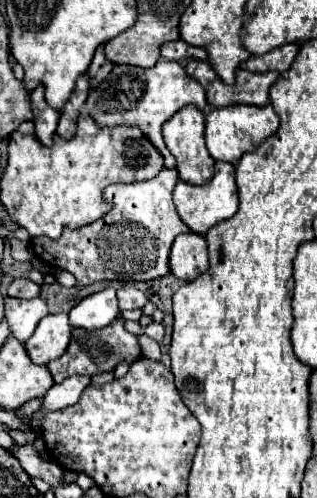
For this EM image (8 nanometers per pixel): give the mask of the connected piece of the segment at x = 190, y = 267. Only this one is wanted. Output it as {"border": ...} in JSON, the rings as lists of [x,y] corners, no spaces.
{"border":[[[183,233],[177,235],[171,253],[169,253],[169,269],[171,275],[183,281],[193,281],[209,267],[207,261],[207,243],[199,233]]]}

